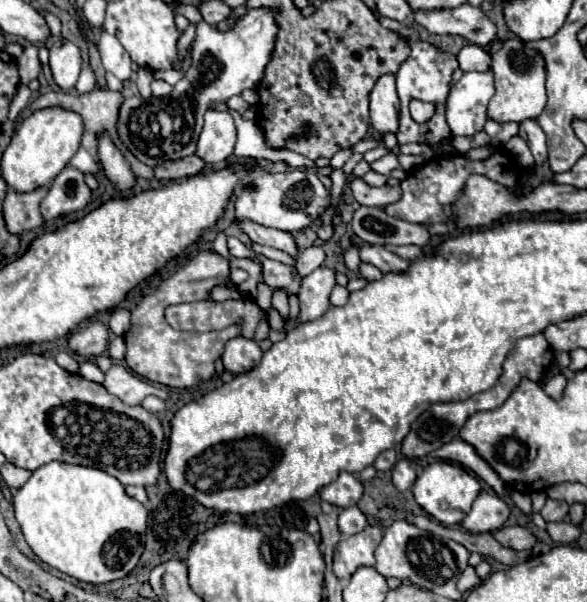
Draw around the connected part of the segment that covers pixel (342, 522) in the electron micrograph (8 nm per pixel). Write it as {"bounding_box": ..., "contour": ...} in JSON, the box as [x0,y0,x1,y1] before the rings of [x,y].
{"bounding_box":[338,506,367,536],"contour":[[[357,506],[341,510],[341,514],[338,517],[338,528],[343,534],[353,536],[353,534],[361,532],[365,526],[367,526],[367,518]]]}

